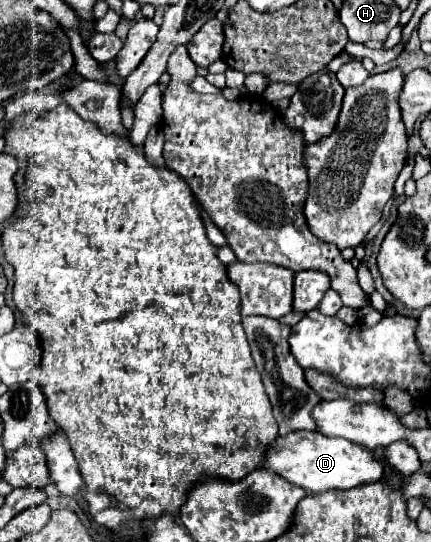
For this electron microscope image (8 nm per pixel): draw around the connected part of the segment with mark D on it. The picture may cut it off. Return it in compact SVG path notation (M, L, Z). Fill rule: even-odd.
M294 431L286 437L278 437L266 451L264 469L270 469L286 481L304 487L308 493L322 493L330 489L352 489L368 483L388 481L384 475L384 463L364 445L356 445L342 437L324 437L312 431Z

